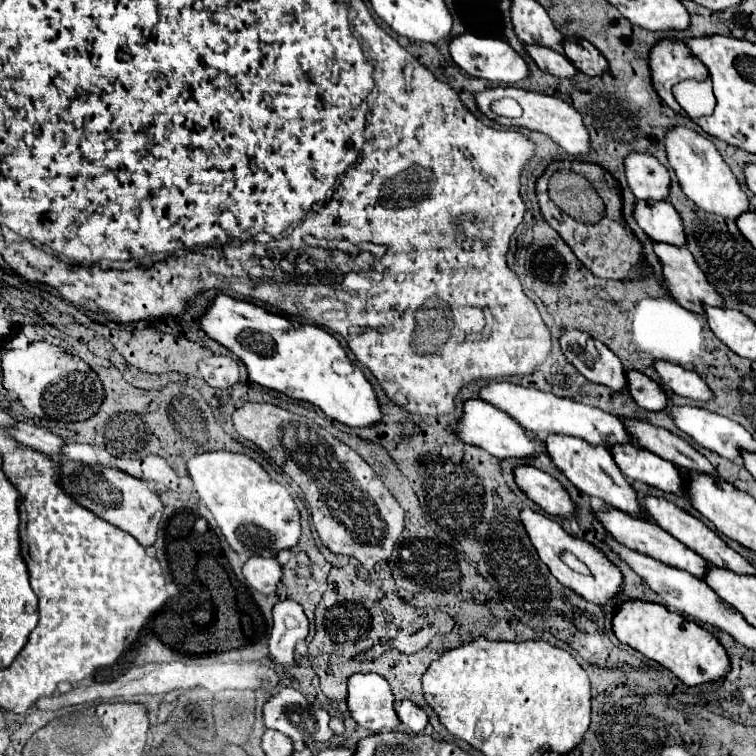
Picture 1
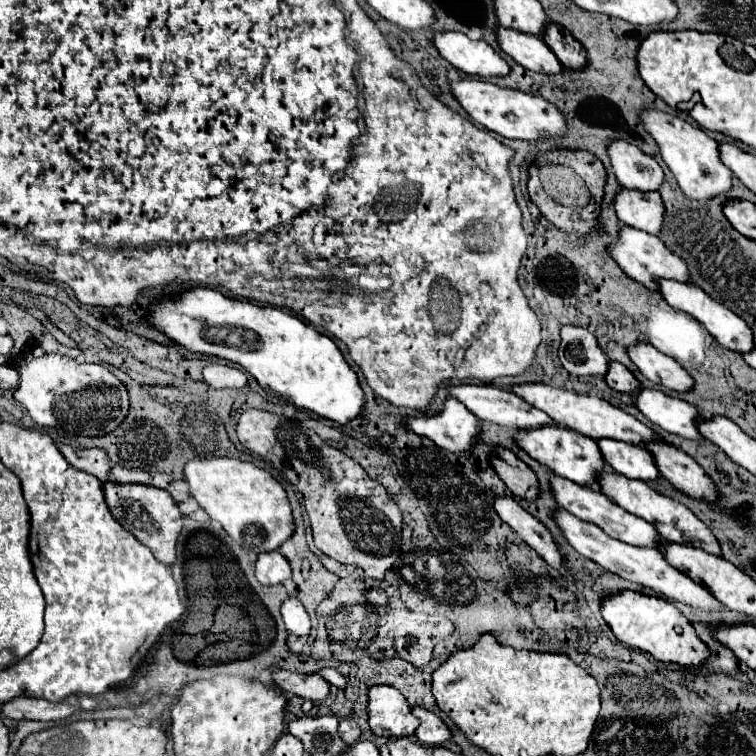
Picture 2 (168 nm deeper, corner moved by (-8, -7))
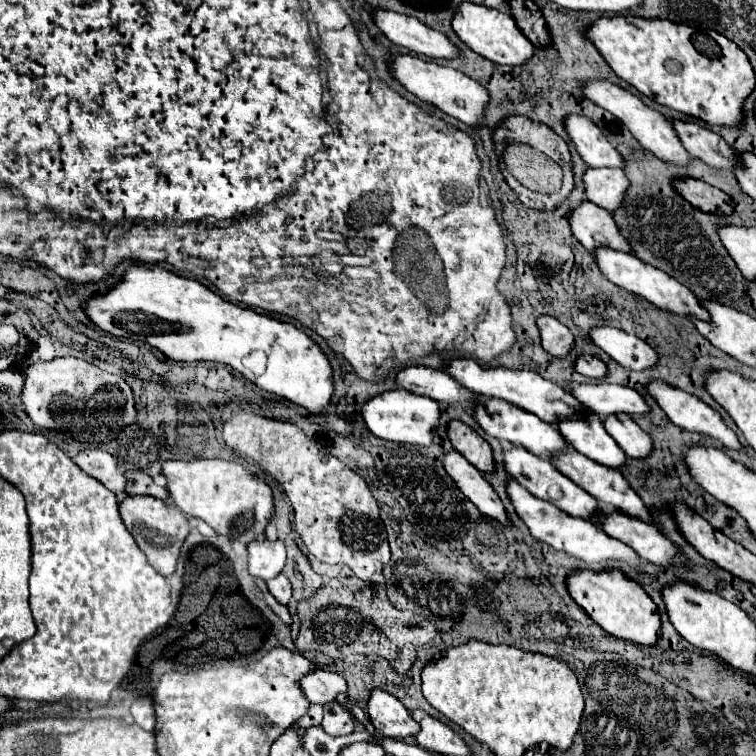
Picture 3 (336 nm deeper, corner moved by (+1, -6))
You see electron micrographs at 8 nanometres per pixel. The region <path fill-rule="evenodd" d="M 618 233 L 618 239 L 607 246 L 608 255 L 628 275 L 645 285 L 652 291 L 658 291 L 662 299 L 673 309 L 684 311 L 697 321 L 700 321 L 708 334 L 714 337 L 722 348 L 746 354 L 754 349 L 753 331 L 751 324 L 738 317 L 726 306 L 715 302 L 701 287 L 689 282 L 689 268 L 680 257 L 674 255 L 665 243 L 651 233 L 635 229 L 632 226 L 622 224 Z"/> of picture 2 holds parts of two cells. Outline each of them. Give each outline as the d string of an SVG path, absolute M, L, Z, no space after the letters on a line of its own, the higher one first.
M622 224L619 231L618 239L607 246L607 251L610 258L614 259L614 262L628 277L656 292L658 291L657 279L659 278L689 283L689 268L686 263L674 255L673 251L670 251L669 247L666 247L657 235L626 226L626 224Z
M657 279L658 292L662 299L673 309L684 311L697 321L700 321L708 334L714 337L722 348L727 350L736 351L739 354L746 354L754 349L753 331L751 324L747 323L738 317L733 311L727 309L726 306L715 302L710 295L706 294L701 287L697 285L684 282L679 282L675 279Z

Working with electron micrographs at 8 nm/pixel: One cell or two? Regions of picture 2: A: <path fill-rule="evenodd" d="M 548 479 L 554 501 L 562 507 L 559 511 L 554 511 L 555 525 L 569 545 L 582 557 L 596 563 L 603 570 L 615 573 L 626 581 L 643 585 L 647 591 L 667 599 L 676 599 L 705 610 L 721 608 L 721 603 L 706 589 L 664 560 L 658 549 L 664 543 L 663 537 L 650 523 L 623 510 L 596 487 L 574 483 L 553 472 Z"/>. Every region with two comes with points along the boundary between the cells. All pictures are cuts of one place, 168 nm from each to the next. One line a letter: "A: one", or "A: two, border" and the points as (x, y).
A: two, border (562, 509), (587, 522), (593, 522), (606, 534), (623, 542), (657, 549)

